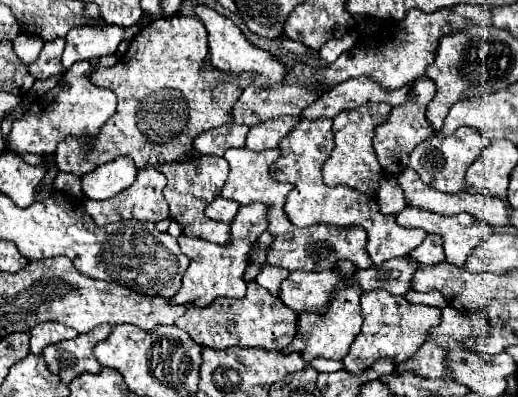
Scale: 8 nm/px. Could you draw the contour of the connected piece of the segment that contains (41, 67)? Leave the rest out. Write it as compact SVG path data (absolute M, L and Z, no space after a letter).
M56 38L56 40L46 42L40 56L38 56L38 60L28 66L30 74L36 80L46 80L46 78L52 78L52 76L60 76L64 72L64 66L60 62L64 46L66 46L64 38Z

